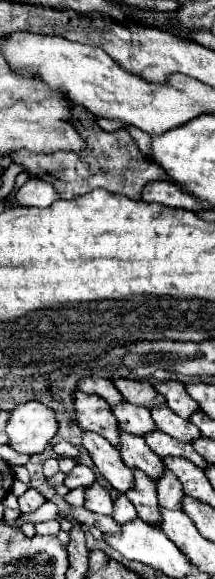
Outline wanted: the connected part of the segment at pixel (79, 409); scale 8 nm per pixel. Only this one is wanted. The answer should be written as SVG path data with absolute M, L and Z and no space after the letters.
M76 391L74 405L76 405L76 417L78 417L80 429L100 433L114 447L118 447L118 431L120 431L118 421L114 421L114 413L110 405L102 401L102 397Z

